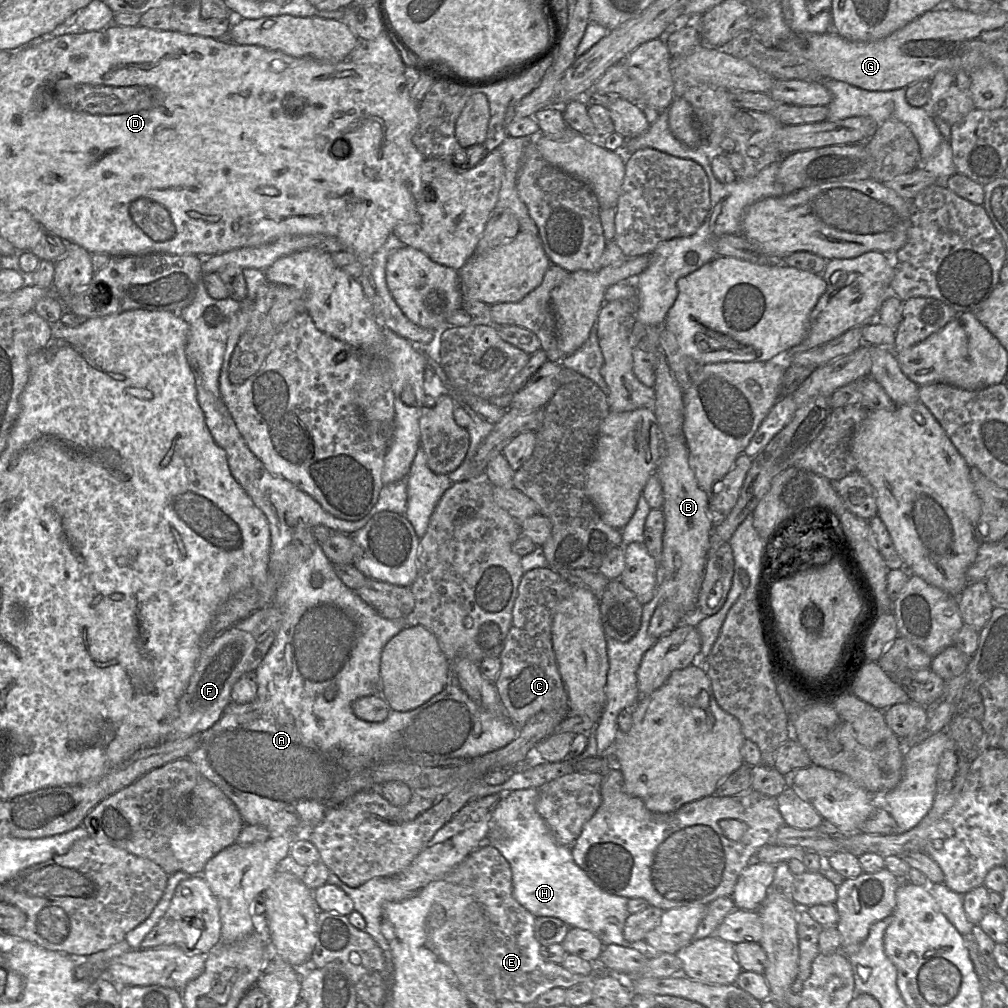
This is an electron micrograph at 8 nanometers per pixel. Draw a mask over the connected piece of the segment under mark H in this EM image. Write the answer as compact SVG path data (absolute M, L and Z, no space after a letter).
M537 788L501 791L503 798L496 804L492 814L493 827L489 830L490 846L498 849L511 866L513 895L535 917L556 917L570 927L588 930L595 934L604 946L617 944L634 948L643 954L652 951L645 941L631 943L623 936L623 927L630 913L628 898L608 894L598 888L574 861L571 846L559 843L545 820L536 811Z

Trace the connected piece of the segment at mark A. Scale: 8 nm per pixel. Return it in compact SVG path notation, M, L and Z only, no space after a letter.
M200 280L198 282L197 292L193 301L177 314L179 314L180 317L188 325L185 354L195 378L197 400L200 408L203 411L205 423L215 443L225 450L228 466L232 476L252 499L255 506L262 511L267 519L271 538L270 567L273 564L284 565L284 569L286 571L285 576L279 588L277 589L272 602L272 604L276 605L281 611L283 619L273 643L271 644L261 663L254 671L256 674L258 686L256 698L252 702L246 704L237 704L230 702L226 706L221 718L212 727L200 734L199 746L188 756L188 759L196 765L196 767L200 770L202 776L208 778L215 785L217 785L233 801L246 824L260 824L265 826L269 831L270 837L277 837L288 833L293 835L294 841L309 840L313 829L323 821L329 810L342 805L357 792L377 788L381 784L392 781L390 779L382 780L380 783L374 781L374 773L381 767L389 765L390 763L434 766L439 762L447 759L458 758L470 760L484 755L488 752L492 752L505 747L517 738L516 736L519 733L519 728L517 728L507 717L497 717L481 708L464 692L464 690L456 683L456 681L449 681L441 692L434 695L427 702L413 710L394 711L391 709L386 719L381 722L367 722L359 719L354 714L352 705L355 700L361 697L378 694L380 692L381 657L385 645L391 638L397 635L406 626L415 625L417 623L413 621L412 612L409 615L402 617L400 620L391 620L382 617L374 607L367 604L360 596L357 595L355 591L348 588L336 574L333 563L323 552L320 543L316 540L312 533L312 529L317 525L323 525L335 532L340 532L351 536L353 533L363 528L367 522L379 512L391 511L398 514L405 514L408 500L407 477L400 481L384 485L380 491L378 501L370 513L359 520L348 521L337 518L328 513L317 501L300 490L292 482L270 472L261 462L261 460L259 460L251 452L249 447L246 445L246 441L238 431L227 407L222 400L219 391L219 376L229 334L231 316L242 309L246 304L246 299L243 301L237 301L230 296L224 299L215 299L211 297L208 294L203 281Z

